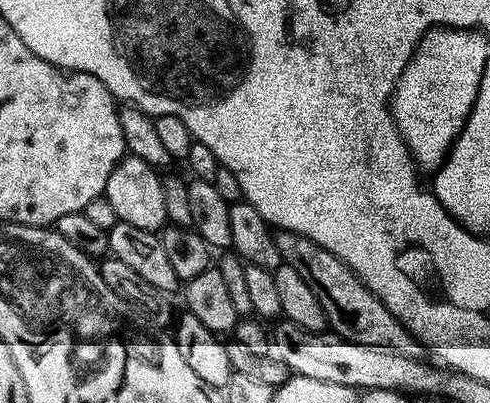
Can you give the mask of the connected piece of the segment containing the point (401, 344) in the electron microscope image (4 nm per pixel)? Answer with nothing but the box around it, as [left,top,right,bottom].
[277,231,423,359]

